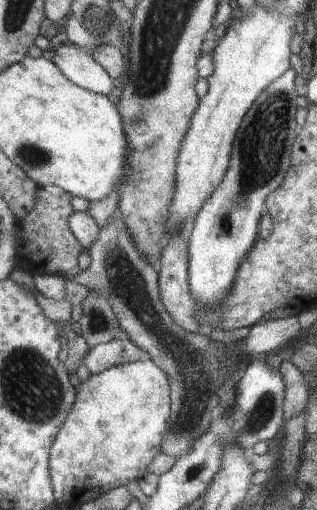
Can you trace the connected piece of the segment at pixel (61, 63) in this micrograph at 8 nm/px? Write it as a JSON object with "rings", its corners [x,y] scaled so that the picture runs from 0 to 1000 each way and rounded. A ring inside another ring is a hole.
{"rings":[[[215,82],[170,100],[161,120],[230,165],[268,176],[334,186],[356,173],[356,153],[312,129],[284,96]]]}

